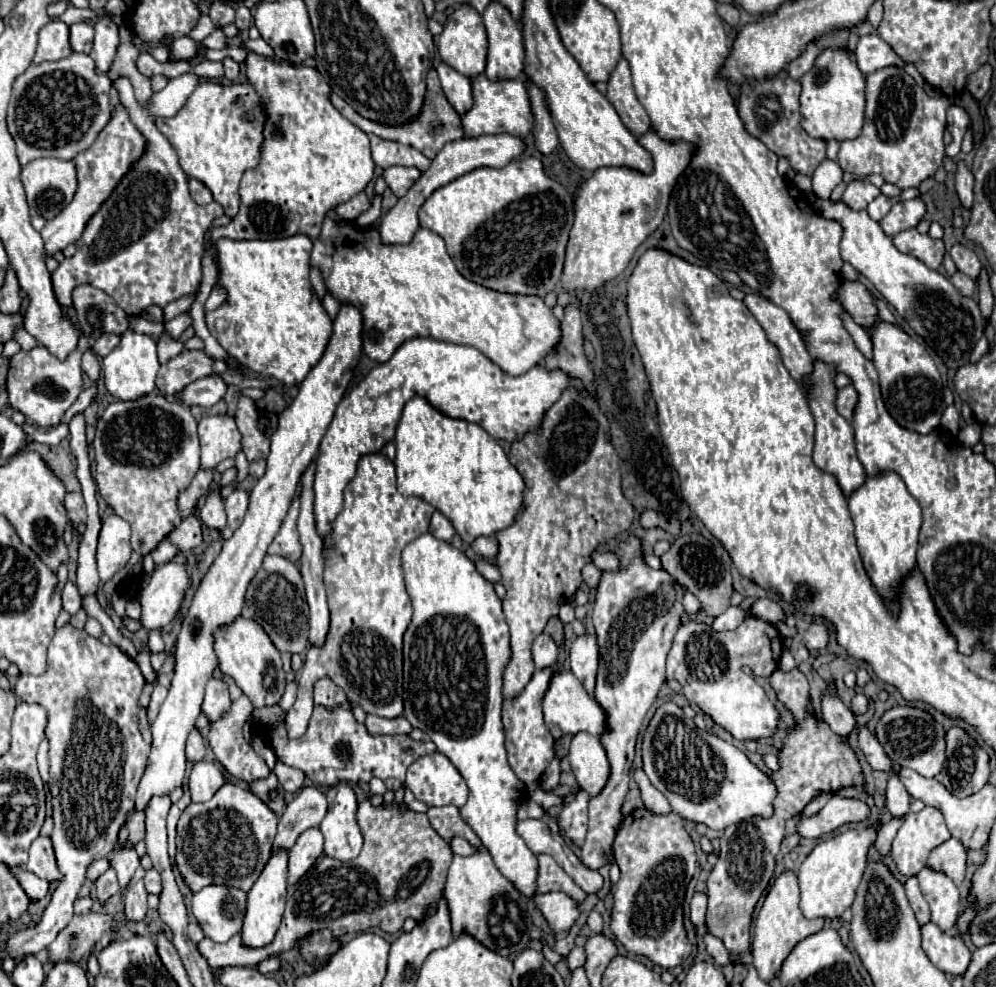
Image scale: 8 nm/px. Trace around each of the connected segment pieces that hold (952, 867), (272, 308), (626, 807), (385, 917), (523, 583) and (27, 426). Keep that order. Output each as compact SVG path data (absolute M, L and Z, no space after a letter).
M951 837L929 853L927 867L945 873L955 885L965 879L965 847L959 839Z
M291 235L285 239L271 239L271 241L233 241L233 239L221 239L217 241L219 249L219 283L227 287L227 301L211 311L205 313L207 327L211 335L221 343L221 347L247 365L251 371L269 375L285 383L287 387L299 385L307 373L317 365L321 359L331 335L333 335L333 323L327 315L321 299L311 287L309 281L309 255L313 249L313 241L307 235Z
M629 789L627 797L625 797L625 801L623 801L621 813L623 813L623 815L627 815L627 813L631 813L631 811L639 809L639 807L643 807L643 799L641 799L641 791L639 791L639 789Z
M365 799L359 805L357 821L365 837L359 857L347 863L337 859L319 859L315 867L301 877L295 893L289 897L273 943L261 949L249 949L241 945L239 935L231 937L227 943L215 943L205 937L197 943L205 961L211 967L255 967L259 961L291 949L301 937L305 937L305 933L315 929L329 927L339 937L361 933L369 927L381 927L387 933L397 933L407 917L421 921L425 907L435 903L445 887L447 869L453 859L449 845L433 829L425 813L415 813L395 801L375 807L371 805L371 799Z
M577 301L565 307L561 331L561 343L545 359L545 369L561 369L571 379L579 379L587 395L573 385L567 387L559 401L543 415L539 429L525 433L523 439L511 445L509 461L525 481L525 511L511 527L495 535L499 541L497 567L503 577L501 583L507 589L503 613L511 629L511 661L503 677L505 699L515 699L531 681L535 671L531 643L543 631L549 617L553 617L553 609L557 611L567 601L565 591L579 589L583 583L581 569L591 561L591 553L625 533L635 517L633 505L621 491L619 457L611 445L609 421L599 407L595 375L583 353L583 327Z
M25 421L25 423L23 423L23 431L25 431L33 441L45 443L45 445L57 445L61 439L65 439L65 437L69 435L69 427L67 427L65 423L59 423L57 427L49 429L49 431L39 431L39 429L35 429L33 423Z

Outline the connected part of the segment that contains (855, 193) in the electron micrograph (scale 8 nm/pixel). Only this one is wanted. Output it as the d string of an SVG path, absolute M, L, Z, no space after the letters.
M855 179L855 181L851 181L849 185L847 185L847 189L845 189L845 193L843 193L843 201L851 207L851 209L867 209L867 205L877 197L877 195L881 195L881 191L875 187L875 185L871 185L869 181L865 181L865 179Z

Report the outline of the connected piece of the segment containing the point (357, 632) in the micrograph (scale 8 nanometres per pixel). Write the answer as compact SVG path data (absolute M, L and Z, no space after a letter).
M381 453L363 455L357 465L357 475L345 487L345 505L333 523L333 545L335 549L325 549L325 571L323 581L327 587L329 609L333 615L333 625L329 631L329 641L323 649L309 647L307 659L299 677L299 693L295 705L287 711L285 727L289 739L299 739L305 735L313 713L313 690L315 681L321 677L333 679L347 695L349 703L361 705L365 713L379 717L399 717L403 713L403 633L411 621L413 605L405 589L401 551L413 539L423 535L429 527L433 515L433 505L419 497L403 497L395 487L395 465Z

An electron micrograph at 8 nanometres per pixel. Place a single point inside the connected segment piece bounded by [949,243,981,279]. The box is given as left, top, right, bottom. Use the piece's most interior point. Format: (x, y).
(966, 261)

